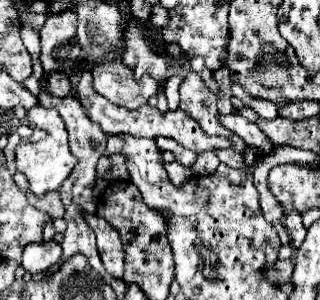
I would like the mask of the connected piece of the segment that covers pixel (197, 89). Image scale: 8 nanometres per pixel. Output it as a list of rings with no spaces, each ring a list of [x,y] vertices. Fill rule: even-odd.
[[[190,71],[180,85],[180,107],[188,109],[208,135],[228,137],[232,141],[234,149],[243,154],[246,147],[245,142],[220,125],[216,101],[218,101],[218,97],[204,85],[200,75]]]

